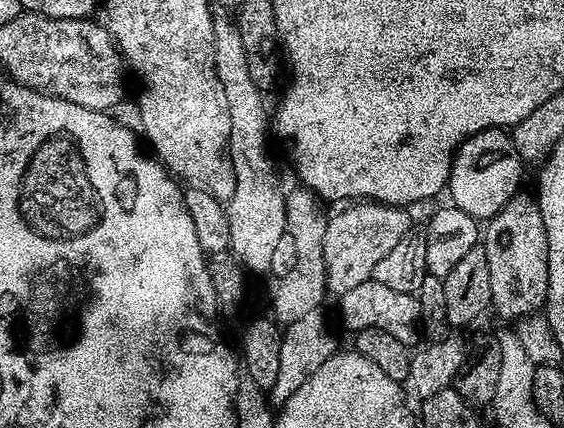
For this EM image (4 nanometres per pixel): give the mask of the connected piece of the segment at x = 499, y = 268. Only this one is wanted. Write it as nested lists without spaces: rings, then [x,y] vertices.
[[[525,194],[512,197],[485,225],[484,243],[492,282],[492,312],[503,316],[503,321],[512,322],[508,320],[518,320],[537,308],[539,311],[546,303],[548,290],[548,238],[537,199]]]

